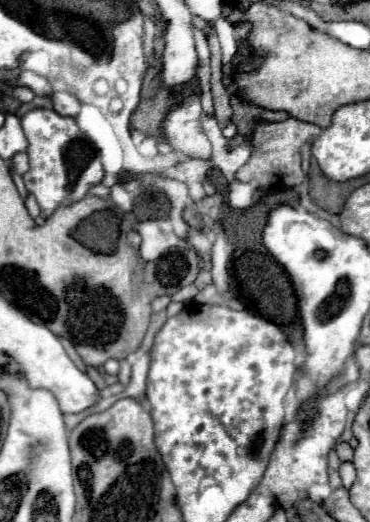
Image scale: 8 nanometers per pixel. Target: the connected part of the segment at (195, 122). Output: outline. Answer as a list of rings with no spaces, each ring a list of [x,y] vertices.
[[[189,97],[183,105],[175,107],[167,115],[161,131],[163,141],[173,149],[179,149],[189,157],[207,159],[211,155],[211,145],[201,129],[199,115],[201,115],[201,101],[197,97]]]

